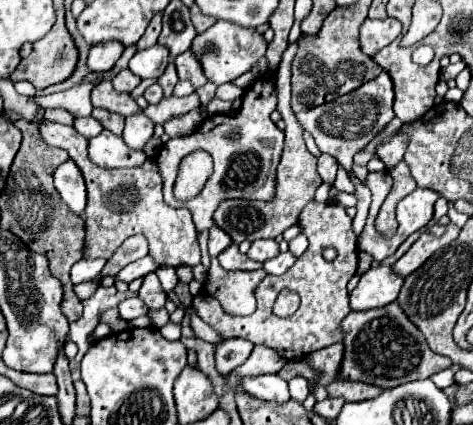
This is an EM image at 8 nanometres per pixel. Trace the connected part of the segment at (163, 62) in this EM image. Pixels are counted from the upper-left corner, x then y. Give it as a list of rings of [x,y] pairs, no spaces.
[[[161,44],[139,50],[129,60],[129,70],[139,78],[159,78],[169,64],[169,50]]]

